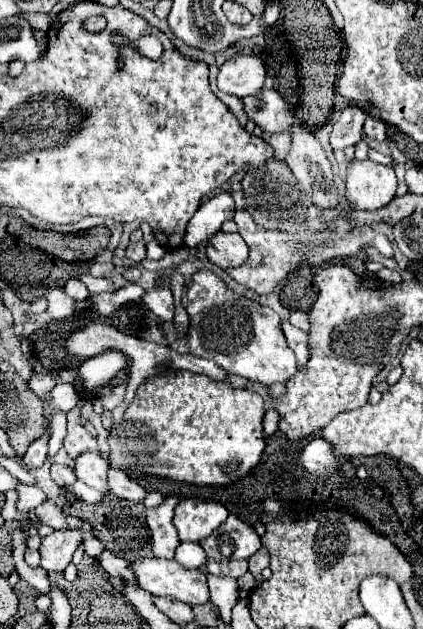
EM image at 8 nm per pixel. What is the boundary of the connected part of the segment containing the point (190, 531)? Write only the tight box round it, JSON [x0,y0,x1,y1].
[173,500,227,542]

